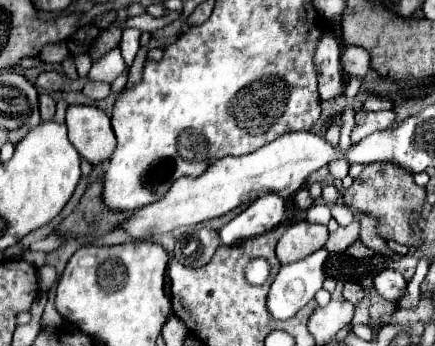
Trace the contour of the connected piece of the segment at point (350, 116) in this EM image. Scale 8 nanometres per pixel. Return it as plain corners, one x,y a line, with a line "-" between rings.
346,106
340,116
342,116
342,132
350,134
352,128
354,128
354,108
352,106

